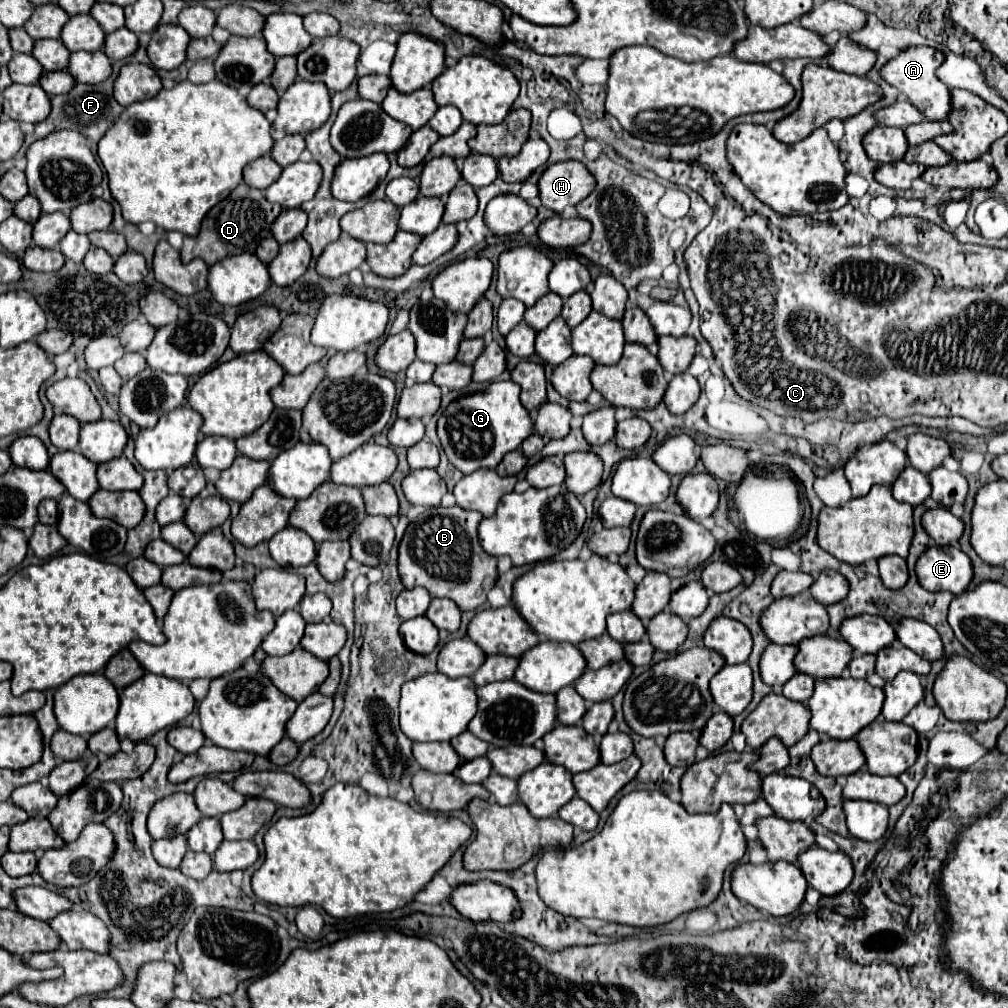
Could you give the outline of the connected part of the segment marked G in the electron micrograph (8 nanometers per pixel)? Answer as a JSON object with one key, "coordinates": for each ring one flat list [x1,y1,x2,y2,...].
{"coordinates":[[493,381,487,391,483,393,473,393,473,395,463,395,457,401,453,401,439,417,437,421,437,435,441,439,441,445,445,449,447,459,465,475,477,471,479,467,485,469,495,469,499,465,499,461,509,453,515,451,527,435,533,433,533,419,529,415,529,411,521,405,519,401,519,385,515,385,515,381]]}

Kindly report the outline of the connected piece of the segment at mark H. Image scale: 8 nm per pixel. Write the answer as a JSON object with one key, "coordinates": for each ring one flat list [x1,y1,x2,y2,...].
{"coordinates":[[561,161,549,165,539,179,541,201,557,215,561,215,565,207,573,207,589,197,595,185,595,177,591,177,581,161]]}

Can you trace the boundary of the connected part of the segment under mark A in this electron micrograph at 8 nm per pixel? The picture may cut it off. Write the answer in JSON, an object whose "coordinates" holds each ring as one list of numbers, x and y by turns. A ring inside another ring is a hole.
{"coordinates":[[905,47,903,51,899,51,899,55,891,57,883,67,881,67,881,77,893,85,895,89,899,89,907,101,911,101,911,105,915,105,927,119,931,121,941,121,947,117,947,109,949,109,949,87,943,85,937,77,935,77,935,69,943,63,943,53,939,49,933,47]]}

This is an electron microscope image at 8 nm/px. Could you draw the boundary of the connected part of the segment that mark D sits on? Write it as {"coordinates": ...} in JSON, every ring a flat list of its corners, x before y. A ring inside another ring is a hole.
{"coordinates":[[241,183,227,199,217,203,205,215,199,235,185,237,183,249,181,249,181,259,183,259,183,263,189,263,199,257,211,267,229,255,255,253,259,243,271,235,271,227,273,227,275,219,279,217,279,213,281,213,281,205,269,203,261,191]]}

